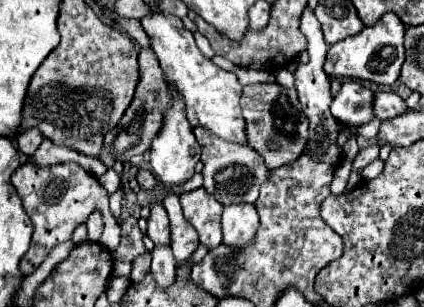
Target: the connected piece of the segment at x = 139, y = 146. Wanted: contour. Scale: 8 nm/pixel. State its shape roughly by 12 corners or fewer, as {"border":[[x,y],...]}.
{"border":[[151,49],[119,125],[105,133],[105,167],[149,151],[171,103]]}

